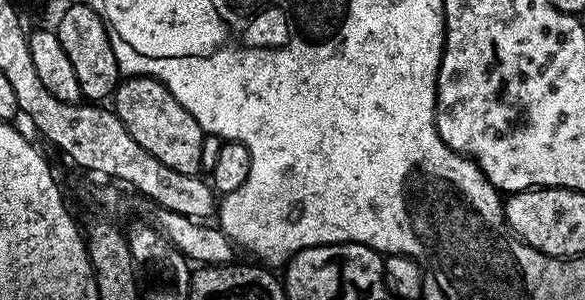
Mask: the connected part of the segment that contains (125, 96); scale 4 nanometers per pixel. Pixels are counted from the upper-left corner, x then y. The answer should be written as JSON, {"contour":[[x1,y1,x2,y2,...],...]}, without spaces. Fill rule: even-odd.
{"contour":[[151,76,123,79,114,89,112,110,118,115,120,122,124,122,128,134,132,134,132,138,136,138,136,142,140,142,140,146,144,146,144,150,152,154,152,158,160,158,160,162,164,162,168,170,189,176,197,176,202,172,202,128,159,80,153,80]]}

